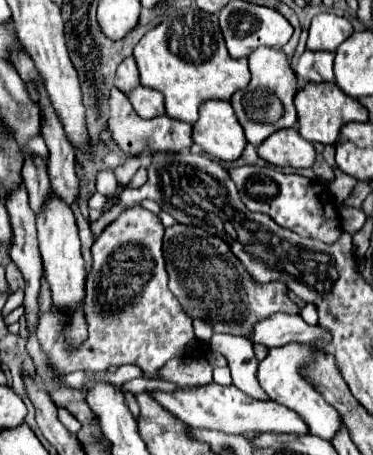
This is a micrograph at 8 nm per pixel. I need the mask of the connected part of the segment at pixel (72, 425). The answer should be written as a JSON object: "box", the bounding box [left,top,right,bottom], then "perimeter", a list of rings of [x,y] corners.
{"box":[58,408,81,434],"perimeter":[[[59,408],[58,409],[58,418],[63,423],[63,425],[70,431],[72,434],[77,434],[81,425],[80,422],[70,414],[66,409]]]}

